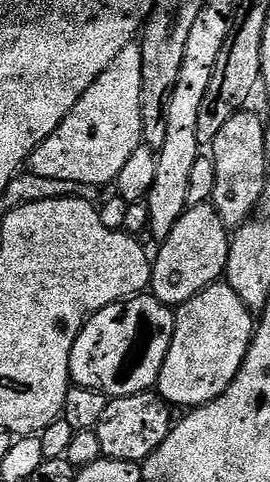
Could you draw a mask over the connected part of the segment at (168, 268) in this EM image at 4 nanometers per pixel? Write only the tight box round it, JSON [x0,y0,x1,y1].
[151,202,230,305]

